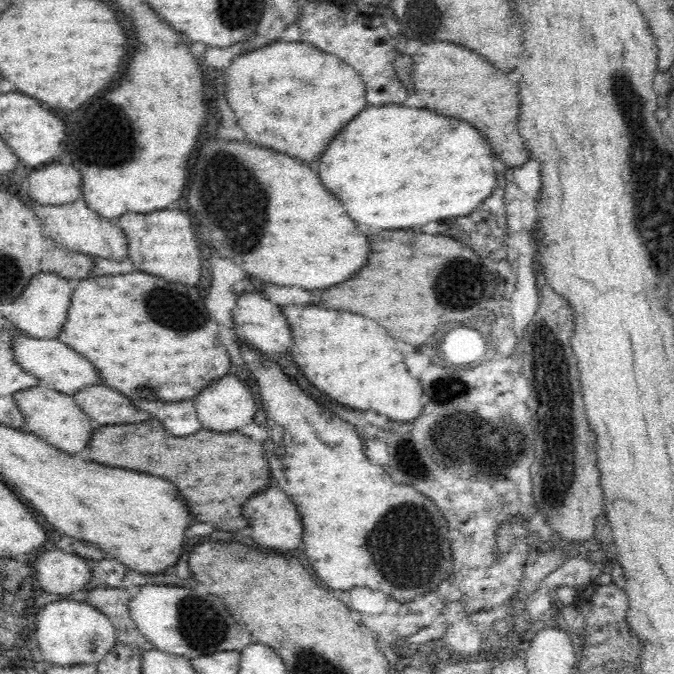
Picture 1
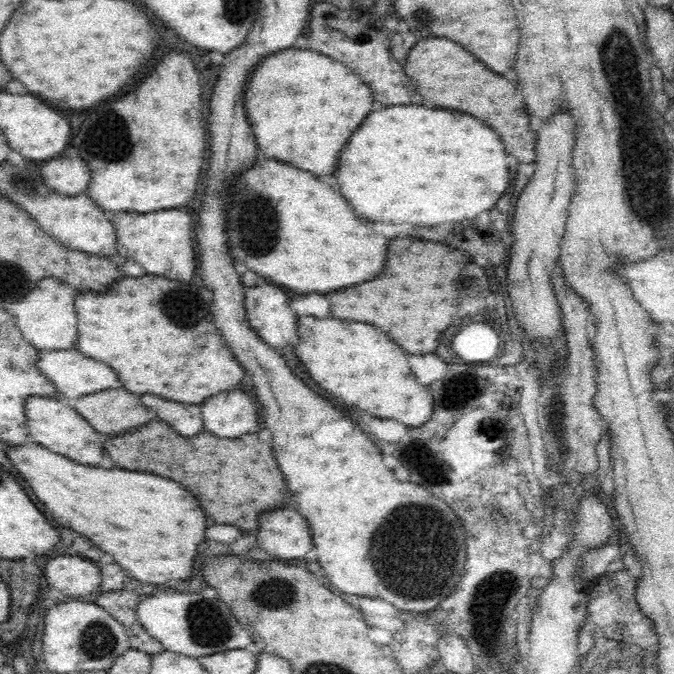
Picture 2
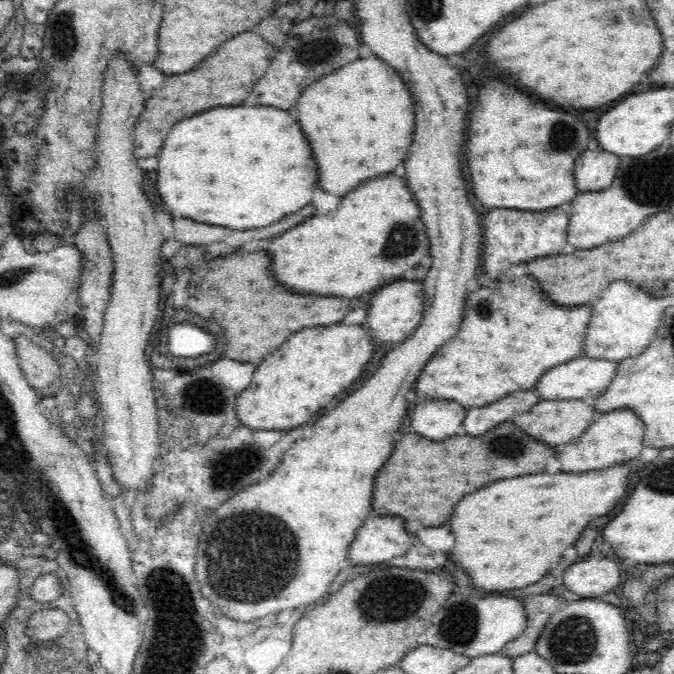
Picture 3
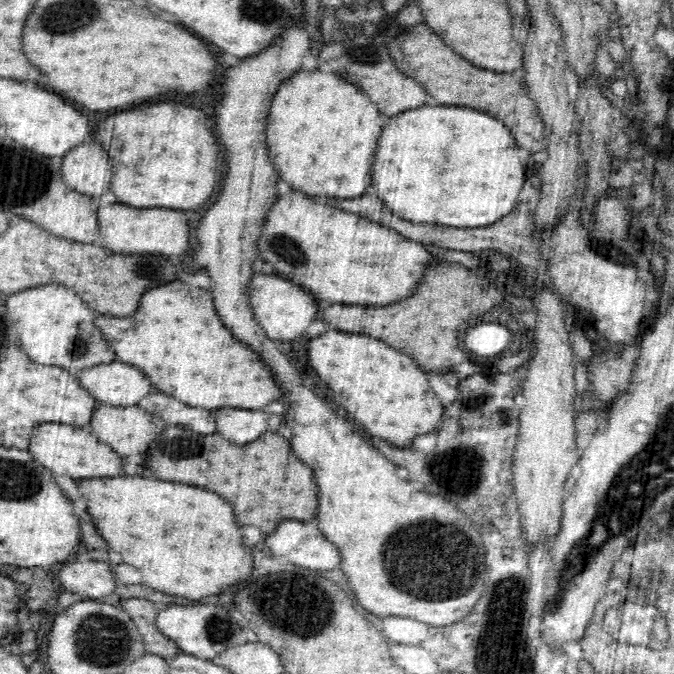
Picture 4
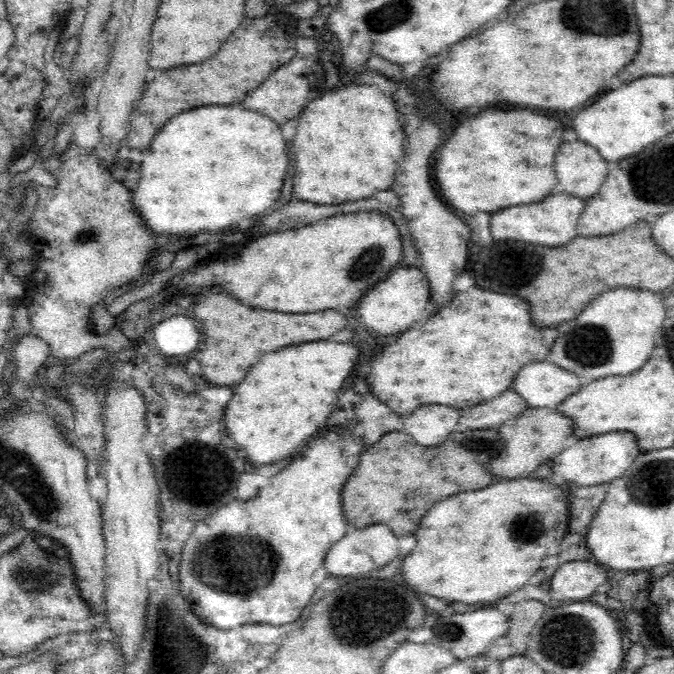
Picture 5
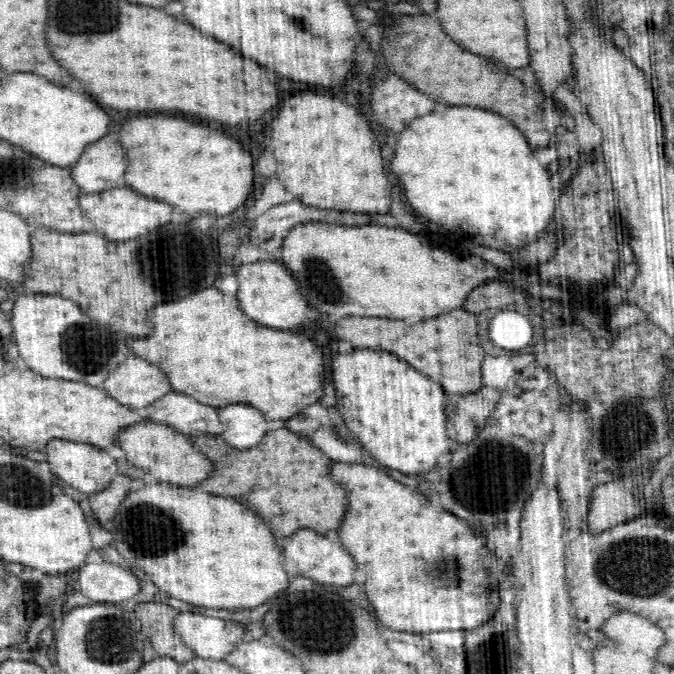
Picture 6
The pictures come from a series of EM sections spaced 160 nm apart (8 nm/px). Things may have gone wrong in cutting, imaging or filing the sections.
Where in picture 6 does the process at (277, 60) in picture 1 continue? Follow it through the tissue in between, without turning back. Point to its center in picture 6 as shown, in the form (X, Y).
(324, 151)

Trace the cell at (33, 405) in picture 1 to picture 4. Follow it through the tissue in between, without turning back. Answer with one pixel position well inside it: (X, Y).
(66, 449)

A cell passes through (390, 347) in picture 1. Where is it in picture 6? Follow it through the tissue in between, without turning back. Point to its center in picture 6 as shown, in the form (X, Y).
(406, 422)

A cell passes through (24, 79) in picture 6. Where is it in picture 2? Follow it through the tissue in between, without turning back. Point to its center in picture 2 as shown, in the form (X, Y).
(34, 131)

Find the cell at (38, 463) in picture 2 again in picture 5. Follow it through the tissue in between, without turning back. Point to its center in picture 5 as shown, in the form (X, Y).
(476, 547)

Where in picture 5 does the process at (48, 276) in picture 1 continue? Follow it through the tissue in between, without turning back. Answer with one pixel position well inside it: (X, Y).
(615, 335)

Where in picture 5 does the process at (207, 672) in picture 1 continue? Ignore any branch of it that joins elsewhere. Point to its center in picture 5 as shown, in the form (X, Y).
(412, 664)

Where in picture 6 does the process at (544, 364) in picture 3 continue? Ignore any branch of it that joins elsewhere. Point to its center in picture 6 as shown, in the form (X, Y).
(208, 348)

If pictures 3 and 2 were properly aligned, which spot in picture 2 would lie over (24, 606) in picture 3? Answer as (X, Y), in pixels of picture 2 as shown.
(649, 606)

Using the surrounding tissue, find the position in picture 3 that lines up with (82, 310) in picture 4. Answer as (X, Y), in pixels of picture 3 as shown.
(591, 310)

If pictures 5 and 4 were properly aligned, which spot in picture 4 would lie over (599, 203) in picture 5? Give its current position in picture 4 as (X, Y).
(74, 203)

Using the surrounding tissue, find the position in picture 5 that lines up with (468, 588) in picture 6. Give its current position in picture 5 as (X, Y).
(205, 588)

